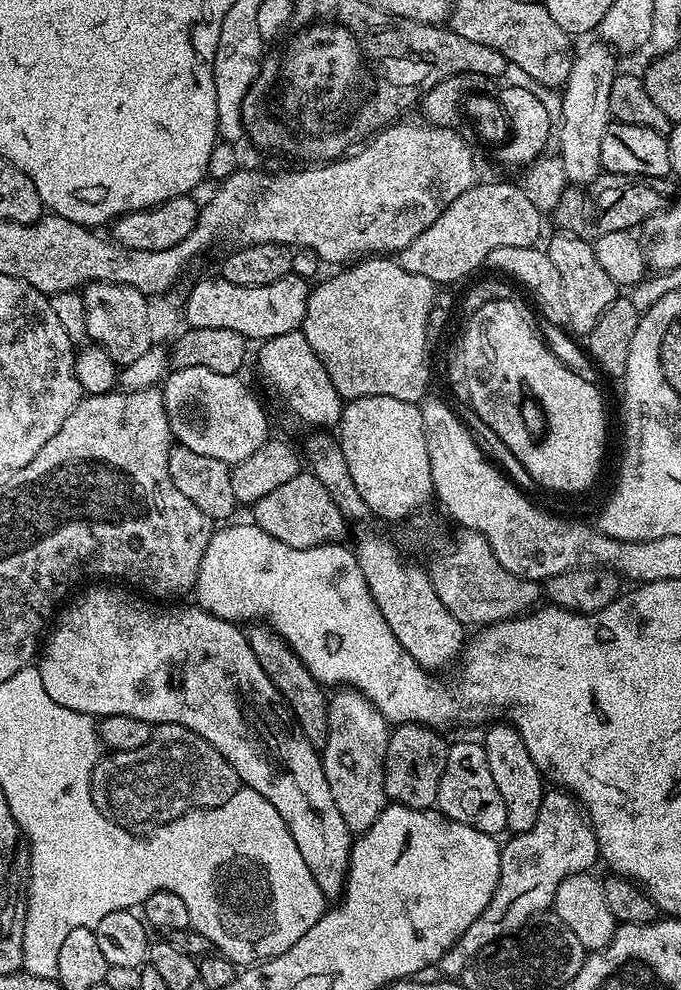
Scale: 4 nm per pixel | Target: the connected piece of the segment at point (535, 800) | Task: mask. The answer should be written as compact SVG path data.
M507 722L493 723L488 730L482 737L482 743L486 750L486 762L490 762L490 774L498 785L498 794L502 794L502 802L506 802L507 831L512 834L525 832L534 826L534 822L538 822L538 810L542 806L546 781L538 766L534 766L530 754L526 754L526 746L518 730L514 730Z

